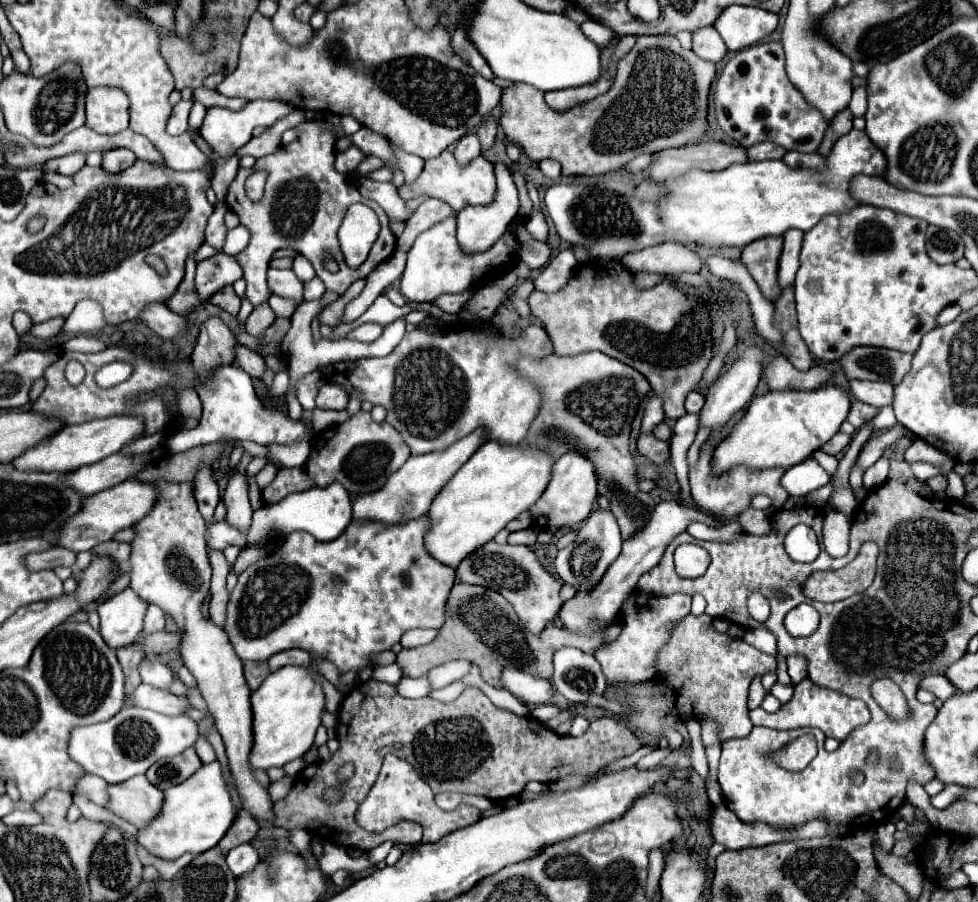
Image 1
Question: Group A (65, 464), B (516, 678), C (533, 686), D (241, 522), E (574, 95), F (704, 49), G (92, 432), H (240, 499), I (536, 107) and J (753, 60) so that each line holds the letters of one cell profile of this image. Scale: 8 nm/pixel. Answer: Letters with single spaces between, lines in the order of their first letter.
A G
B C
D H
E
F
I
J

